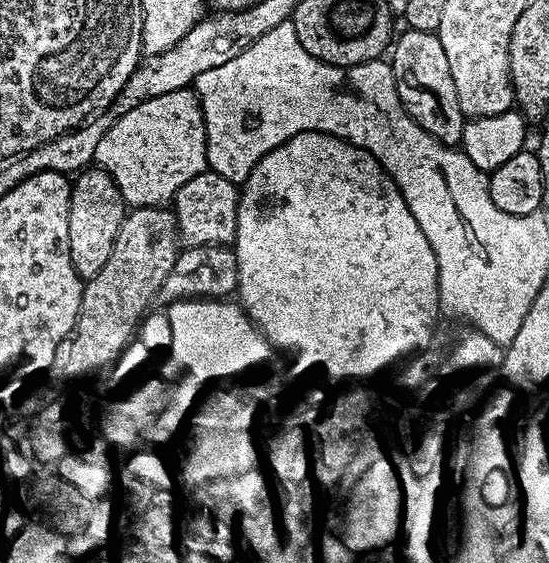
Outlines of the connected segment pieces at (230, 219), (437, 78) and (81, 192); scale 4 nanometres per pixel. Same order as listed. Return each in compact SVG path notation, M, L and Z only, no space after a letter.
M207 170L190 178L174 197L176 231L181 241L188 246L194 244L231 245L236 239L239 201L240 193L237 185L222 178L222 174Z
M408 28L399 36L400 33L391 45L390 63L402 106L408 111L410 118L414 122L418 122L418 126L422 126L422 130L426 130L426 134L433 136L438 143L449 146L459 145L464 138L466 117L458 106L458 90L454 90L454 77L450 74L450 61L446 59L446 50L442 50L439 35L435 32L423 32Z
M88 168L81 171L75 179L77 180L72 184L67 240L70 242L70 258L75 272L81 279L87 280L98 274L98 270L109 258L114 238L128 210L119 188L105 170Z

